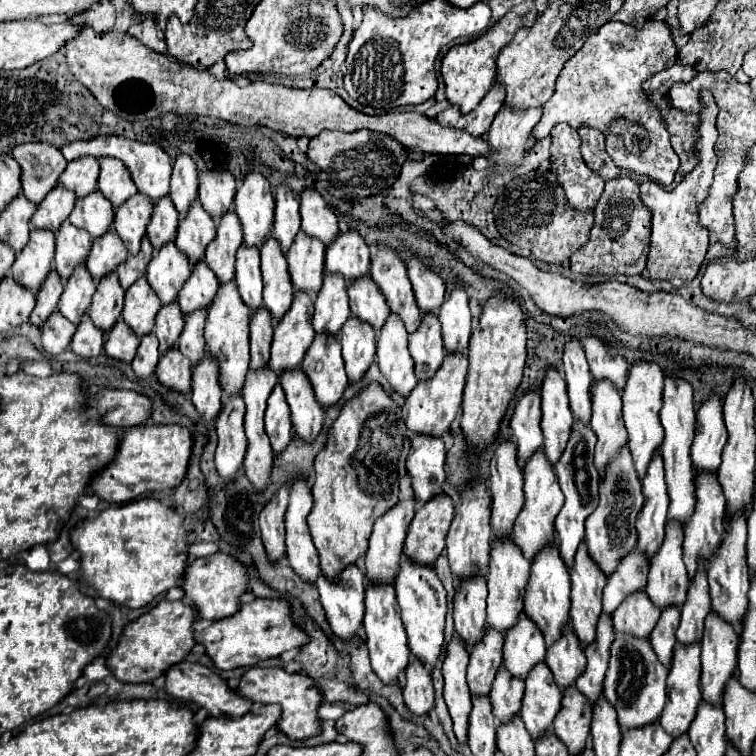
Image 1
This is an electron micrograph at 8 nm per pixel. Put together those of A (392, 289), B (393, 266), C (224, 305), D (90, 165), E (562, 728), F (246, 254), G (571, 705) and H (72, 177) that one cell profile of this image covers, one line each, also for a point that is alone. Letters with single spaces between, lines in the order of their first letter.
A B
C
D H
E G
F

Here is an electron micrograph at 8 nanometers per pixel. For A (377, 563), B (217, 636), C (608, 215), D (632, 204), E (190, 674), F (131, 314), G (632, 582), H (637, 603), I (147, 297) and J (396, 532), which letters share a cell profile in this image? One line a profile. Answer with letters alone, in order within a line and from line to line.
A J
B
C D
E
F I
G
H

